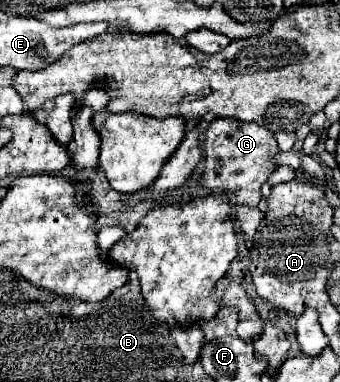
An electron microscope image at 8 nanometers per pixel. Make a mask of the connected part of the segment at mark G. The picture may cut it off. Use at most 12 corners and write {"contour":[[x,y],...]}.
{"contour":[[235,118],[205,132],[201,184],[255,208],[273,132]]}

